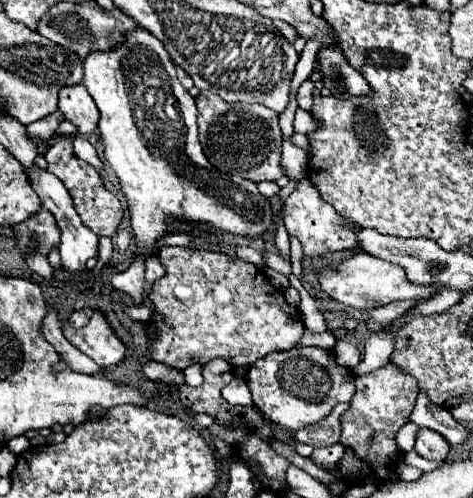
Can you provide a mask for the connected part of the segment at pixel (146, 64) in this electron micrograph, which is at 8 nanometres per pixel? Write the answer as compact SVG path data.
M145 29L133 31L127 35L125 43L119 49L111 53L91 53L83 61L83 69L85 69L83 85L87 87L89 95L95 99L101 111L99 133L105 147L105 159L119 177L121 191L127 199L131 231L133 231L133 261L125 273L111 277L111 285L115 289L129 293L135 303L143 303L145 259L155 255L157 241L161 237L179 231L183 223L185 225L209 223L221 233L247 237L247 239L255 239L275 229L273 227L275 215L271 203L257 191L257 185L249 179L241 179L237 175L225 175L223 171L217 171L205 157L197 137L195 99L179 83L175 75L175 65L159 39L155 39Z

